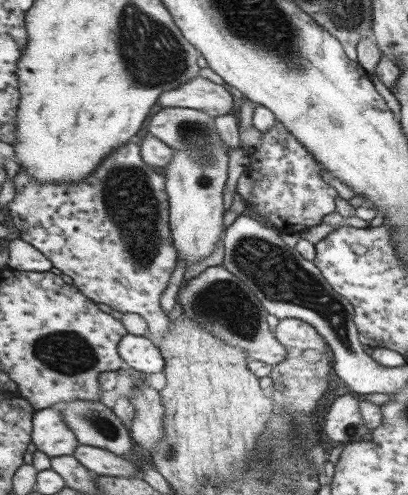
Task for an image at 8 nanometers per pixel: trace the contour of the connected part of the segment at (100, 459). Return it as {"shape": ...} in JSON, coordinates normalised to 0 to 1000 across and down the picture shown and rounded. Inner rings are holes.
{"shape":[[[196,897],[176,921],[238,962],[348,962],[333,929],[316,929],[309,921],[297,923],[257,907]]]}

